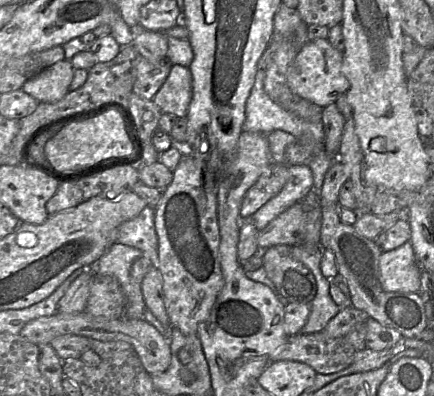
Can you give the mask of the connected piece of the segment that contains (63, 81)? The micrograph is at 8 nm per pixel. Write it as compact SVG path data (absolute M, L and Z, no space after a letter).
M63 59L27 80L22 89L39 102L56 102L69 92L74 71L72 63Z

